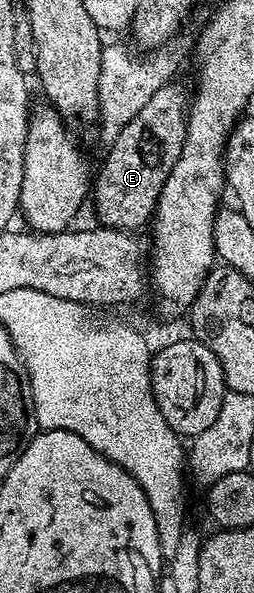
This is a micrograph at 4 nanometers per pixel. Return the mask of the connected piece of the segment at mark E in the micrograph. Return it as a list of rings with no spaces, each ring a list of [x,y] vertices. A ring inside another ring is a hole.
[[[170,83],[159,87],[143,111],[119,131],[117,138],[108,146],[105,162],[91,185],[91,193],[97,196],[97,217],[107,229],[138,231],[150,224],[157,211],[157,200],[175,165],[185,142],[185,118],[187,93]]]

